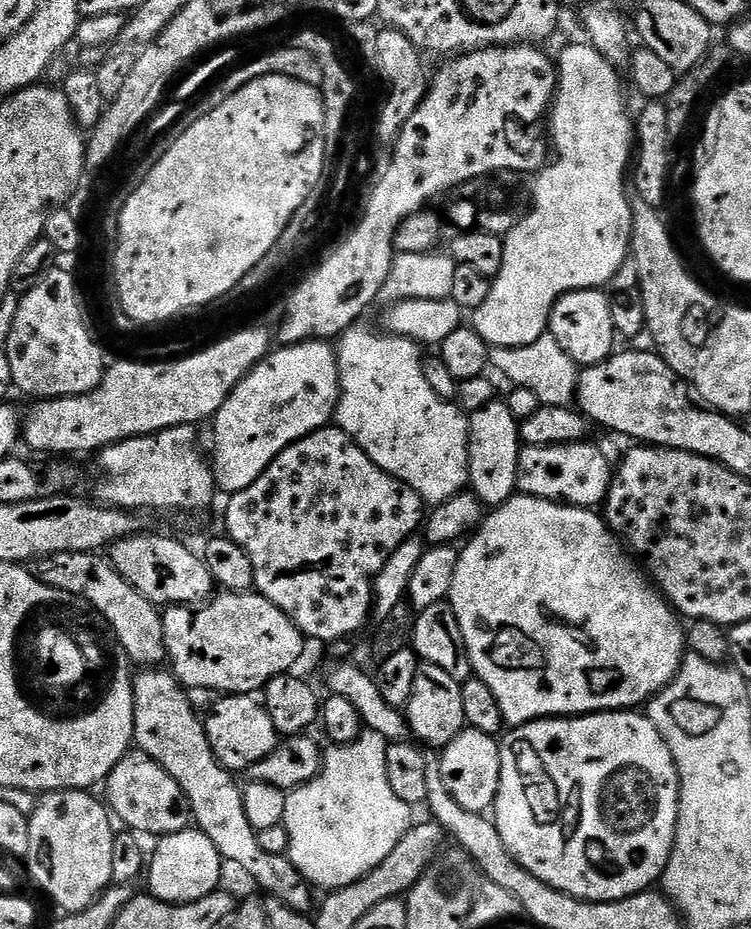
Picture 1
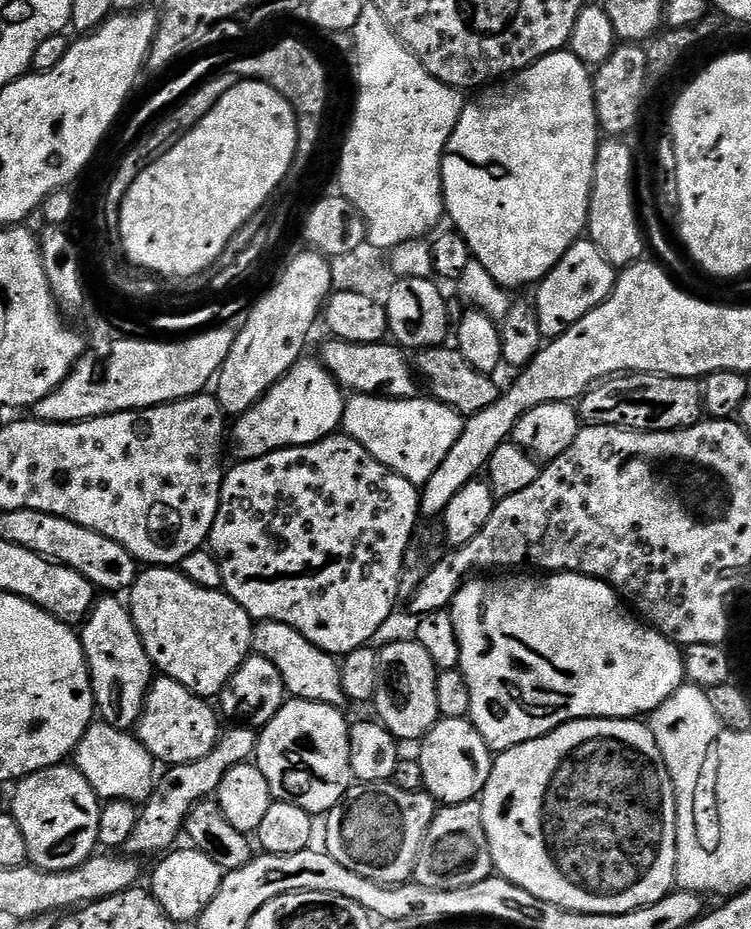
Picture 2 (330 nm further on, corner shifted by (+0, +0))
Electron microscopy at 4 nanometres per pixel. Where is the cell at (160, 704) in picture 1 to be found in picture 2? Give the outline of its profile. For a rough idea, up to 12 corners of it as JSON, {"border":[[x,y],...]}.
{"border":[[97,599],[78,635],[99,719],[135,725],[154,665],[129,605]]}

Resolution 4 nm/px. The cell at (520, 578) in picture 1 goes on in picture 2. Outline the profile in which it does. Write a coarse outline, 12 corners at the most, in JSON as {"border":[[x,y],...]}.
{"border":[[580,572],[450,605],[493,753],[650,714],[683,651]]}

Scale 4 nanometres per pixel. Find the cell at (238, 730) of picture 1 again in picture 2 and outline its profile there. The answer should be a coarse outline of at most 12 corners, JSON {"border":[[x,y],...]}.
{"border":[[157,675],[138,739],[161,765],[198,762],[221,713]]}

